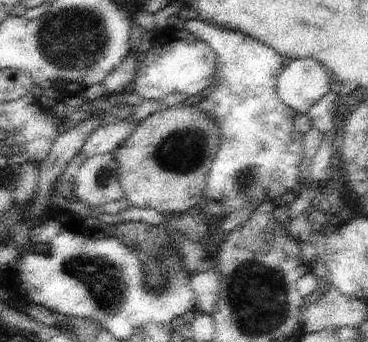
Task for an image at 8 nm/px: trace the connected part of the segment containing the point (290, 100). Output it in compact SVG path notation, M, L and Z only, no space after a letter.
M313 57L287 60L277 78L277 93L281 101L296 113L307 113L331 91L331 72Z

